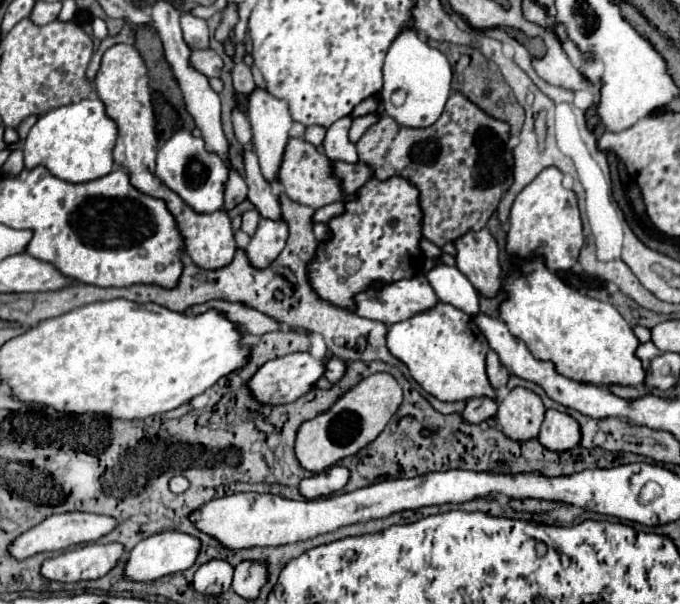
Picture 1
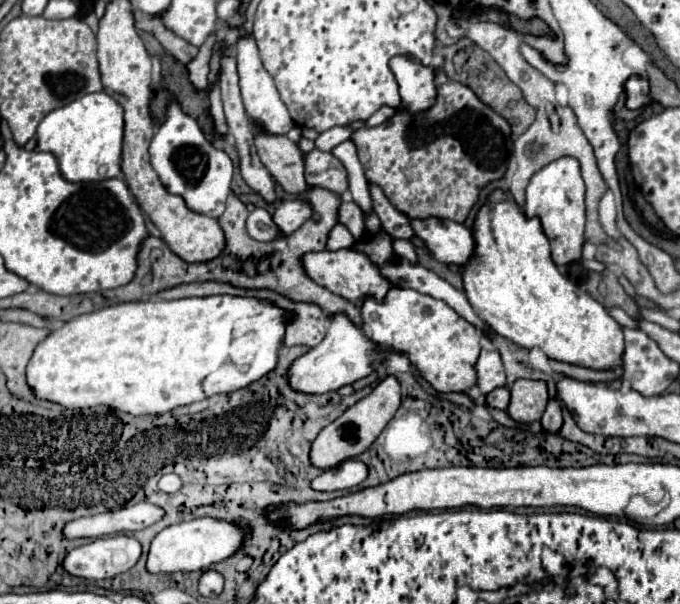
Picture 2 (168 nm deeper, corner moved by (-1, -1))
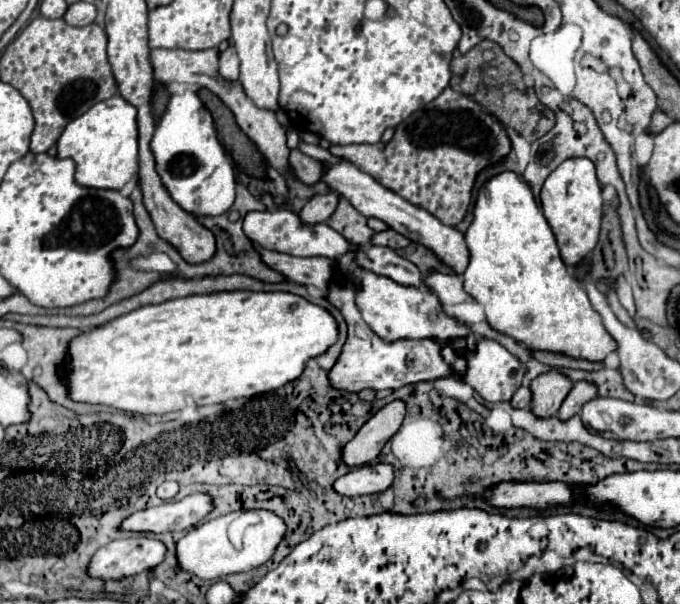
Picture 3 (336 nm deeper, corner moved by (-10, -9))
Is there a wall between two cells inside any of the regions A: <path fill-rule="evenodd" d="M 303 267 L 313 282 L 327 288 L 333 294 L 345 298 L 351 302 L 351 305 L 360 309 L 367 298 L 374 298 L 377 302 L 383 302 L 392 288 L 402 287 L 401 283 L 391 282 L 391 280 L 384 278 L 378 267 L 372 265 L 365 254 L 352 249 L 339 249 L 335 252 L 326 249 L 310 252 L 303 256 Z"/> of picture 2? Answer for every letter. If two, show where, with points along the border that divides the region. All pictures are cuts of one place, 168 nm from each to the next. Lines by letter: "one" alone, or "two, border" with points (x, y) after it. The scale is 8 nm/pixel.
A: one

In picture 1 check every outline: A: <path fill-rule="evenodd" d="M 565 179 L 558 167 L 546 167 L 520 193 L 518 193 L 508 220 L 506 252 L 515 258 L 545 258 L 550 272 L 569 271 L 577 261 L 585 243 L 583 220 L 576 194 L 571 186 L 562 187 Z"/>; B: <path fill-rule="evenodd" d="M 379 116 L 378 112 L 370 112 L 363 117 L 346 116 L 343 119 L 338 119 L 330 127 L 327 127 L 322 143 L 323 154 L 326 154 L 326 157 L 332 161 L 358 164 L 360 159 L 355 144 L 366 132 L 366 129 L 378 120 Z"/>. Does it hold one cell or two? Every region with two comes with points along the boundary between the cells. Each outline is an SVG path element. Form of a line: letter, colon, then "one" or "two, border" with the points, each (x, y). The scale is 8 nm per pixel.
A: one
B: two, border (354, 117), (348, 130), (348, 139), (354, 144)

